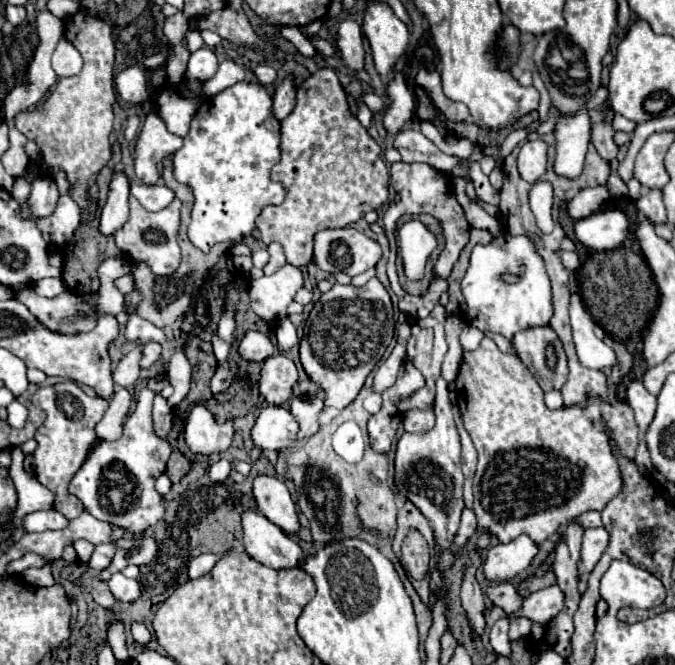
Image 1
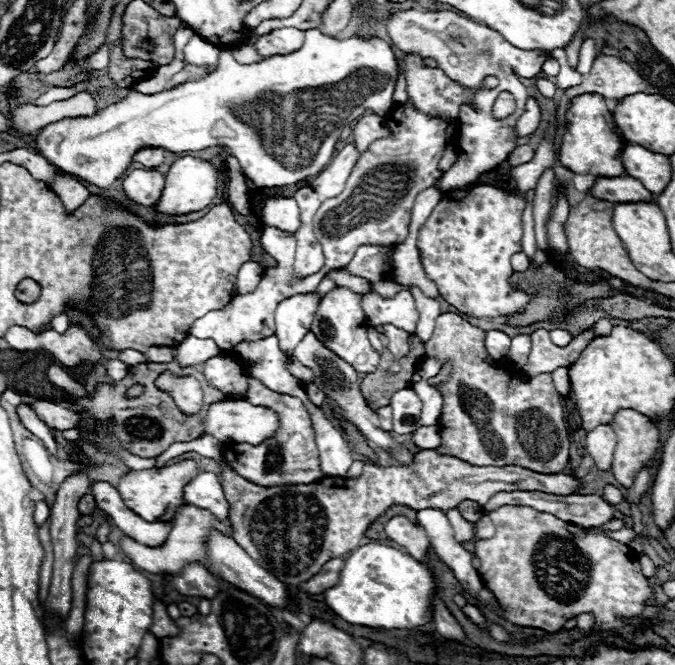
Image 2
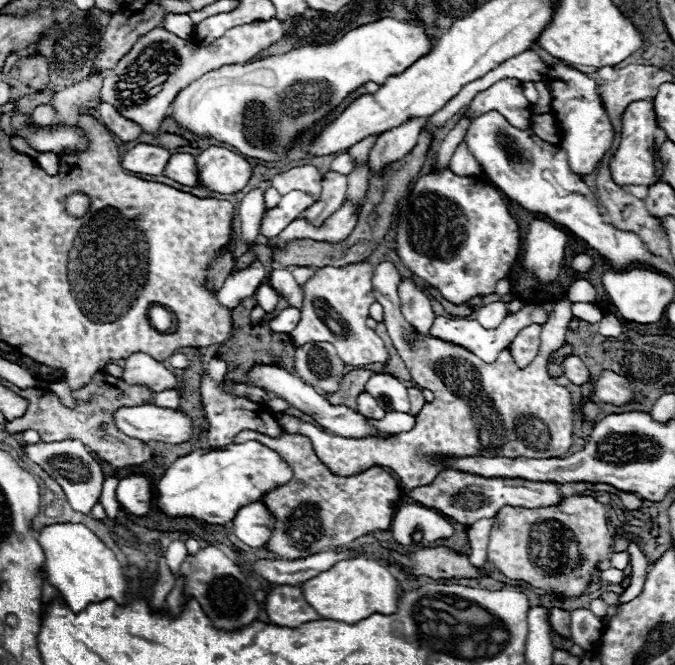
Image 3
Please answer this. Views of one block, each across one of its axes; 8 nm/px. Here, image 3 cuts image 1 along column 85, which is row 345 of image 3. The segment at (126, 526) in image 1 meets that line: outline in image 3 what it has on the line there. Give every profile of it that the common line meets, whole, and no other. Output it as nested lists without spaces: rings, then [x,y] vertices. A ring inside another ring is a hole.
[[[522,308],[522,310],[518,310],[518,312],[510,314],[510,316],[506,316],[496,330],[486,330],[486,328],[482,328],[476,320],[468,320],[468,318],[456,318],[456,320],[454,320],[454,318],[446,318],[446,316],[436,316],[436,318],[434,318],[434,324],[432,324],[432,328],[430,328],[430,336],[442,338],[442,340],[448,340],[448,342],[454,342],[454,344],[460,344],[460,346],[468,348],[470,352],[474,352],[480,360],[484,360],[484,362],[494,362],[496,356],[498,356],[498,352],[500,352],[502,348],[510,346],[512,340],[516,338],[516,334],[532,322],[532,320],[530,320],[530,312],[532,312],[532,310]]]

